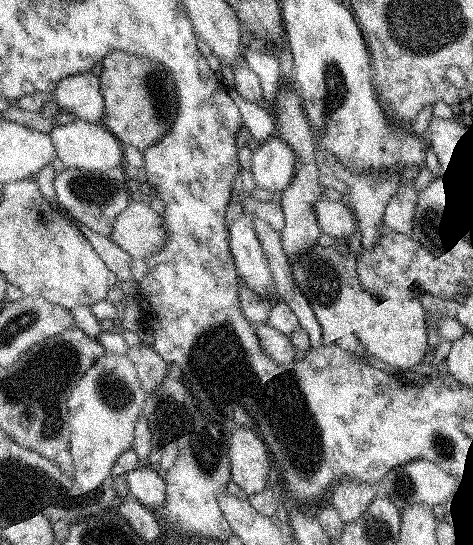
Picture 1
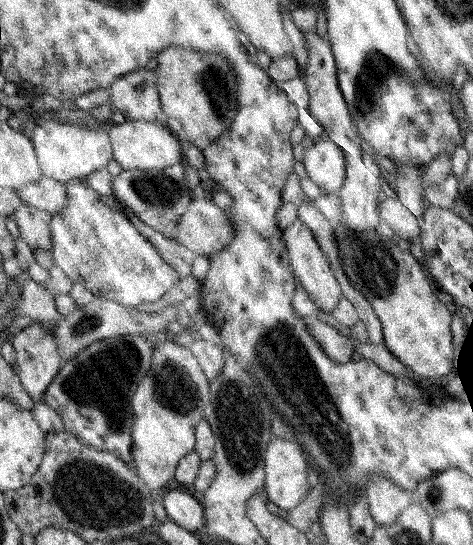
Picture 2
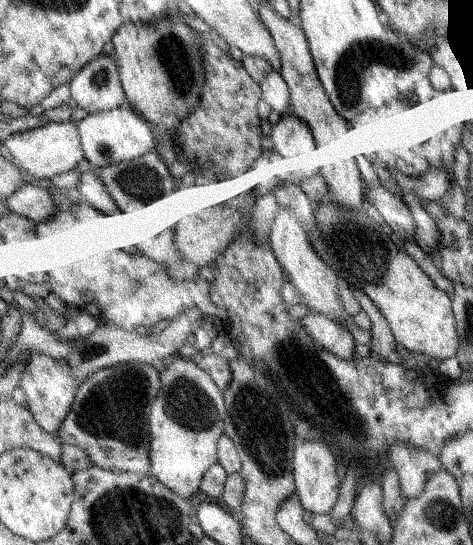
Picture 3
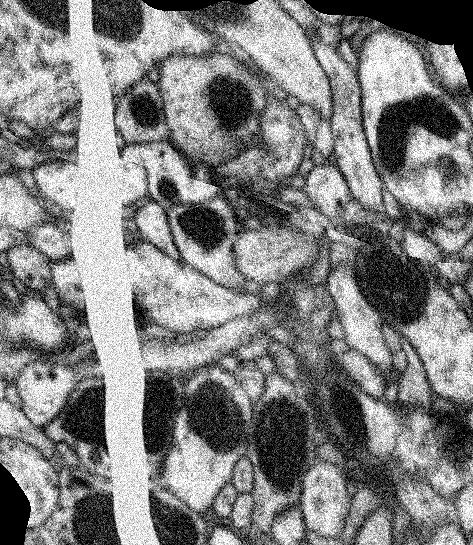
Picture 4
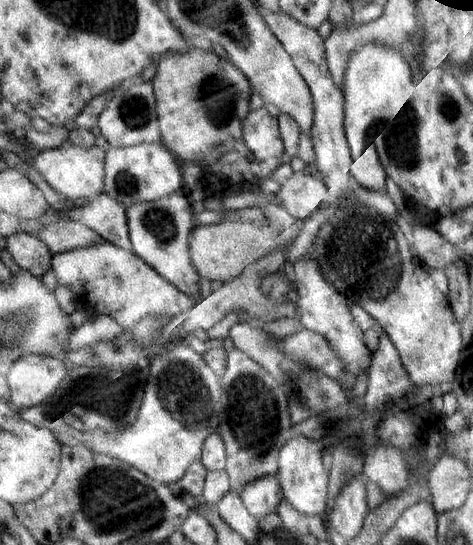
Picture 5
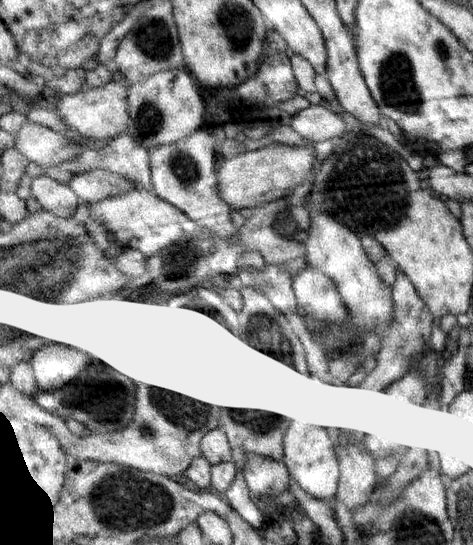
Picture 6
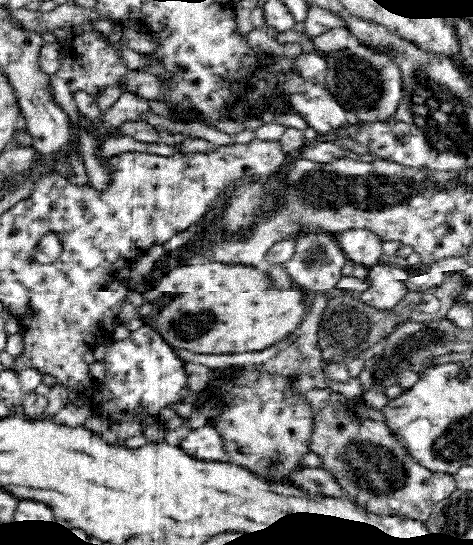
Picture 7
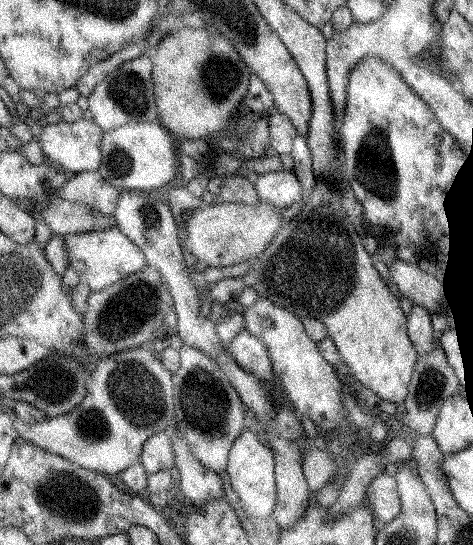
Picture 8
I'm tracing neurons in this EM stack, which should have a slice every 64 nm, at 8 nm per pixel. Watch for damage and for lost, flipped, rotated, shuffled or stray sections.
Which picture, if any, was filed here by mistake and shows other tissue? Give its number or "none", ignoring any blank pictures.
7

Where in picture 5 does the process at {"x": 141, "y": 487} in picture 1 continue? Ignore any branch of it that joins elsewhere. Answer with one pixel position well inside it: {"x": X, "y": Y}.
{"x": 197, "y": 529}

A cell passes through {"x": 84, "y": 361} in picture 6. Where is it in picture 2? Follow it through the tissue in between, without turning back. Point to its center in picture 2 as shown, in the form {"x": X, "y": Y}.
{"x": 38, "y": 361}

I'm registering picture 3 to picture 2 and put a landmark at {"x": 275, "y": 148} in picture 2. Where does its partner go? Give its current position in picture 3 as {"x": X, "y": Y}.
{"x": 242, "y": 126}

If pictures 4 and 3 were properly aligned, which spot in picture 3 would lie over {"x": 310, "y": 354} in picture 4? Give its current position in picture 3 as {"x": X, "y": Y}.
{"x": 264, "y": 327}

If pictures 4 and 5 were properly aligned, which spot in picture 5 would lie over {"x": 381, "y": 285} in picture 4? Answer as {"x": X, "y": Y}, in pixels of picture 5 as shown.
{"x": 351, "y": 264}

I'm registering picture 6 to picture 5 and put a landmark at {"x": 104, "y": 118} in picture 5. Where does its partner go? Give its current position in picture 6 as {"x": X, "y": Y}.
{"x": 120, "y": 51}

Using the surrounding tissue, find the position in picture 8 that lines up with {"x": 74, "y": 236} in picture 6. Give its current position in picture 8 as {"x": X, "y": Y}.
{"x": 26, "y": 264}

